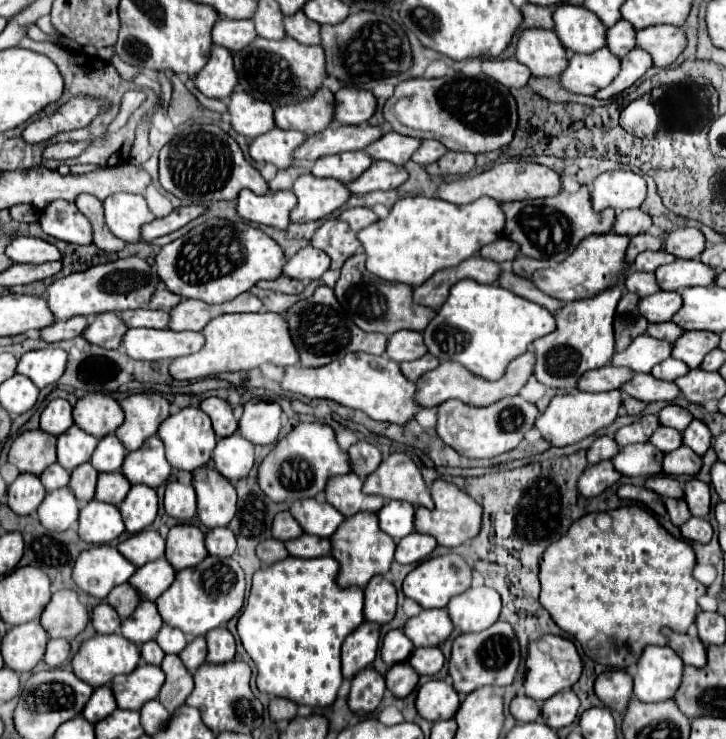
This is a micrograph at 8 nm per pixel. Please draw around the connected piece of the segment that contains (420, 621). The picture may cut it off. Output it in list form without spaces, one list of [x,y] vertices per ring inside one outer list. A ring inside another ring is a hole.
[[[422,610],[404,626],[404,634],[416,648],[440,646],[452,632],[452,620],[446,610]]]

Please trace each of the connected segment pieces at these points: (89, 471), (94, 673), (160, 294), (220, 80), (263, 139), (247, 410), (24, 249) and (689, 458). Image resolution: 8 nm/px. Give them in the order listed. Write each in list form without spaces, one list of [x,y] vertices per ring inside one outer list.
[[[84,464],[84,466],[78,466],[72,476],[70,476],[70,484],[68,488],[74,492],[76,500],[80,504],[86,504],[94,498],[94,490],[96,490],[96,478],[98,478],[98,472],[92,468],[92,464]]]
[[[120,634],[88,638],[72,658],[74,674],[92,688],[108,684],[118,674],[130,674],[138,664],[140,648]]]
[[[156,290],[156,294],[150,300],[150,308],[170,312],[176,306],[176,302],[180,302],[180,300],[184,300],[184,298],[180,298],[178,294],[172,294],[170,290]]]
[[[214,46],[208,64],[198,72],[194,82],[204,96],[228,100],[232,96],[232,90],[238,86],[238,74],[234,70],[232,54],[222,46]]]
[[[274,128],[268,134],[258,136],[250,144],[250,156],[256,162],[270,162],[278,170],[290,168],[294,164],[294,150],[306,140],[306,134],[296,130]]]
[[[252,398],[244,404],[244,414],[238,422],[238,430],[252,444],[274,444],[276,438],[278,438],[280,426],[282,426],[282,408],[276,402],[266,402],[266,400]]]
[[[30,236],[14,238],[8,244],[6,254],[14,262],[24,262],[24,264],[42,264],[50,260],[62,260],[62,254],[54,244],[40,238],[30,238]]]
[[[680,446],[664,456],[664,472],[670,476],[696,476],[702,468],[702,458],[694,454],[688,446]]]

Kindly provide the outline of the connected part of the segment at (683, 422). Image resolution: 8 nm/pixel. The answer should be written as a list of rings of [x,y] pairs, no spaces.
[[[668,404],[666,408],[662,408],[658,418],[660,418],[662,426],[670,426],[670,428],[676,428],[680,432],[684,432],[684,428],[688,428],[688,424],[694,420],[694,416],[688,410],[684,410],[676,404]]]

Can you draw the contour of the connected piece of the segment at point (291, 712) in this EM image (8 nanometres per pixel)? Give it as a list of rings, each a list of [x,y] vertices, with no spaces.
[[[272,698],[268,704],[268,714],[270,720],[280,722],[280,720],[292,720],[296,716],[296,704],[292,700],[286,698]]]

